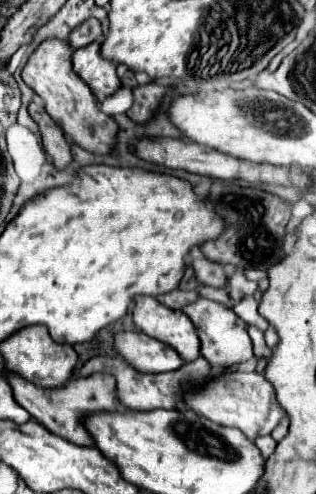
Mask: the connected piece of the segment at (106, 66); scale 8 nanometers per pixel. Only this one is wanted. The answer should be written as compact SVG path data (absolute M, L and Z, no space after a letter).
M94 41L72 55L76 75L94 89L94 97L104 101L116 89L120 89L120 79L116 75L116 65L100 55L100 43Z

